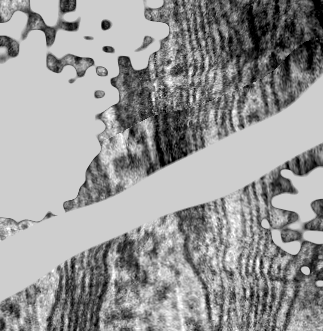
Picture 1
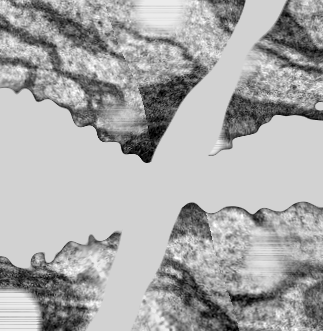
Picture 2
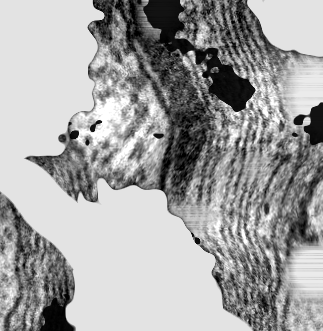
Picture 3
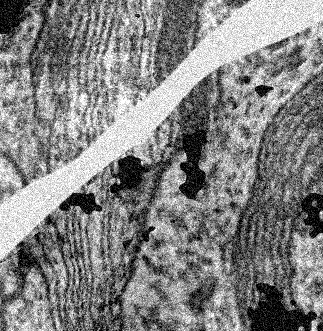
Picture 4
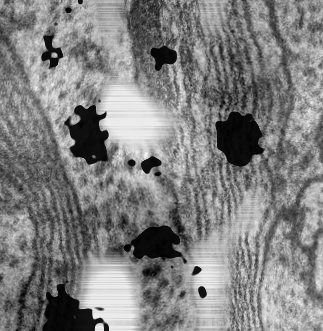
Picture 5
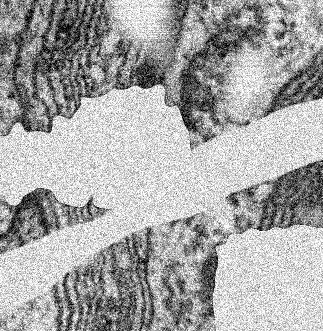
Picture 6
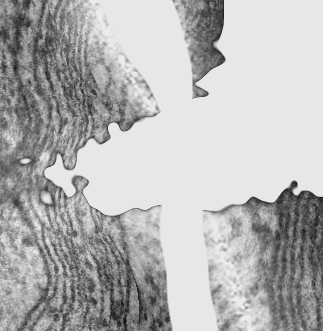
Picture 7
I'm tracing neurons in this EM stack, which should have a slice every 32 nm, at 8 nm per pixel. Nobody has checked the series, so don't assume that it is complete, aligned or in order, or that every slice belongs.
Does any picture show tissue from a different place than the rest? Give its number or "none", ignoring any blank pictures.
2

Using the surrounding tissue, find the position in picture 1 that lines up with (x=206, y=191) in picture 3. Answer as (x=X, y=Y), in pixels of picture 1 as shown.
(x=223, y=224)

